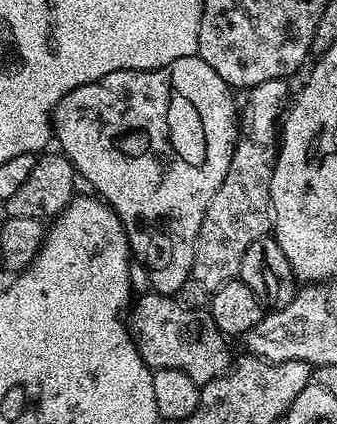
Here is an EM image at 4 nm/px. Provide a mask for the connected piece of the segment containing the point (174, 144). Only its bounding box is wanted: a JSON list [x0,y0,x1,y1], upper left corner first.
[53,56,237,295]

